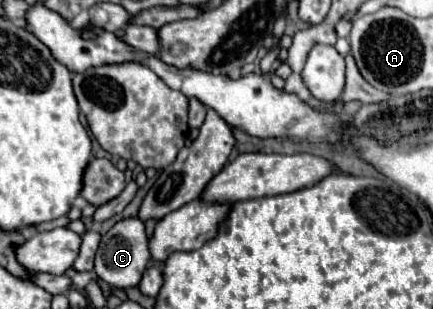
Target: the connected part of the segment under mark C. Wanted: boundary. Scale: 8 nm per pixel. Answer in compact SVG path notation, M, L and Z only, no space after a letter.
M131 217L131 219L115 223L107 231L107 235L103 235L97 255L95 255L95 273L99 275L99 279L107 281L109 285L113 285L117 289L139 287L141 275L143 275L149 259L151 259L151 255L149 255L149 247L147 247L145 225L137 217Z

